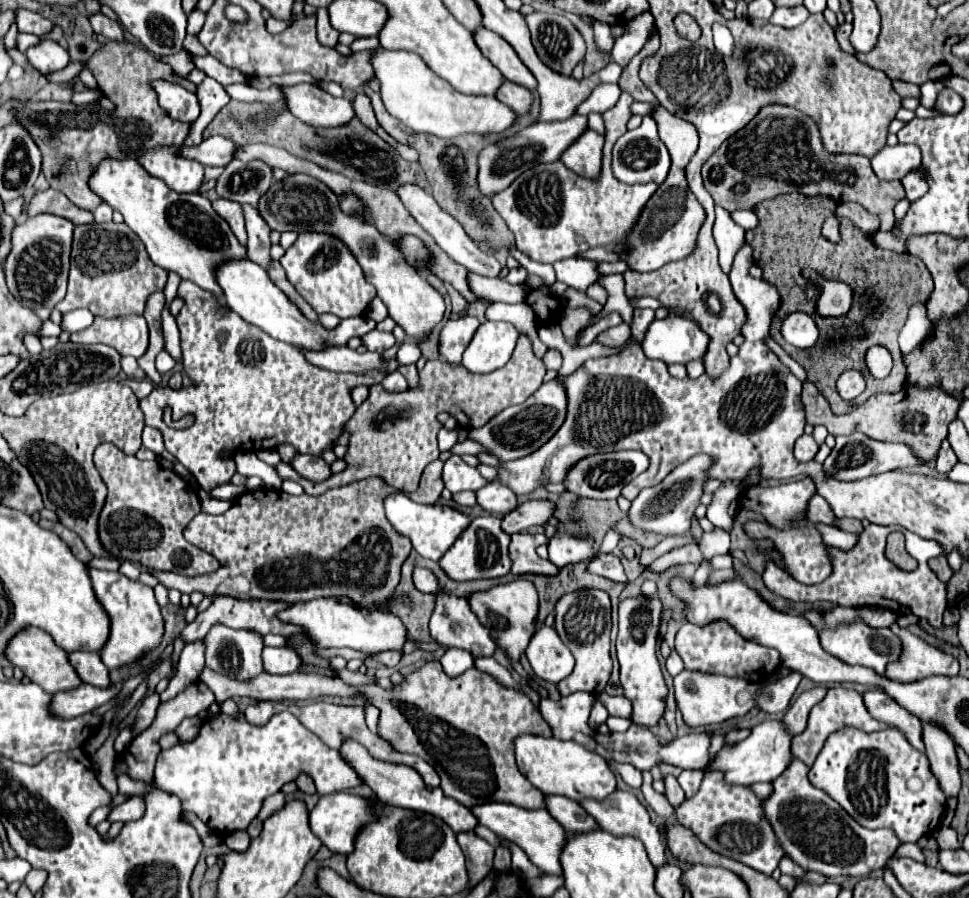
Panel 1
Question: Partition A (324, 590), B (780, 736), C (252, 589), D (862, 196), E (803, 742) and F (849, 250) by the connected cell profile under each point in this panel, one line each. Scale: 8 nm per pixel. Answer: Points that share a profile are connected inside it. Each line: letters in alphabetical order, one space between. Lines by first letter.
A C
B
D
E
F

